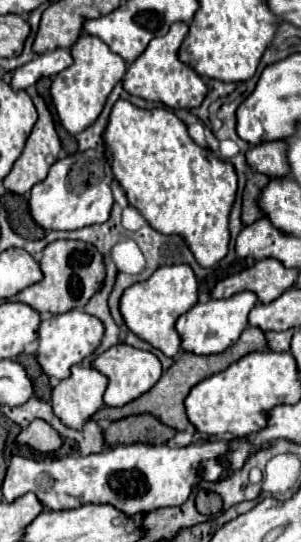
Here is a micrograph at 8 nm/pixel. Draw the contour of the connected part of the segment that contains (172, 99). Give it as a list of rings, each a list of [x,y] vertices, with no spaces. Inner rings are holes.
[[[175,22],[165,36],[153,38],[149,46],[145,48],[145,52],[133,64],[129,64],[125,78],[123,78],[123,88],[133,96],[153,100],[153,102],[163,102],[165,106],[175,108],[175,110],[177,108],[187,108],[187,110],[197,108],[207,94],[207,86],[203,78],[193,68],[183,64],[177,56],[181,42],[187,36],[187,30],[189,28],[185,22]]]

